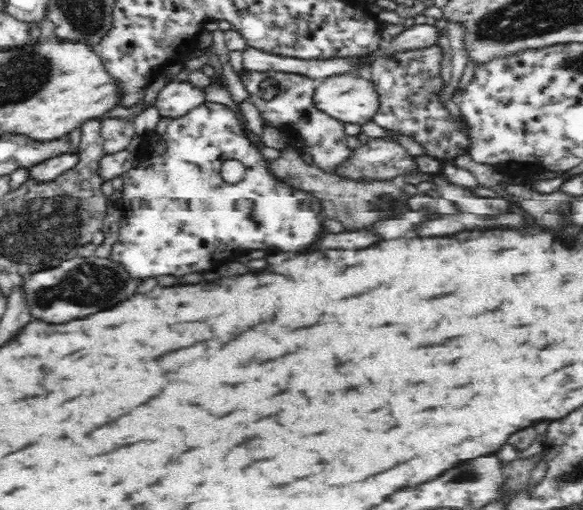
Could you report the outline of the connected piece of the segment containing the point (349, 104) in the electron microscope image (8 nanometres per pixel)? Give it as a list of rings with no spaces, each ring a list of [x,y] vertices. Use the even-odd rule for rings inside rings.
[[[348,73],[323,79],[313,90],[311,99],[313,108],[328,114],[331,118],[342,123],[359,124],[360,126],[372,121],[377,112],[378,94],[367,75]]]

